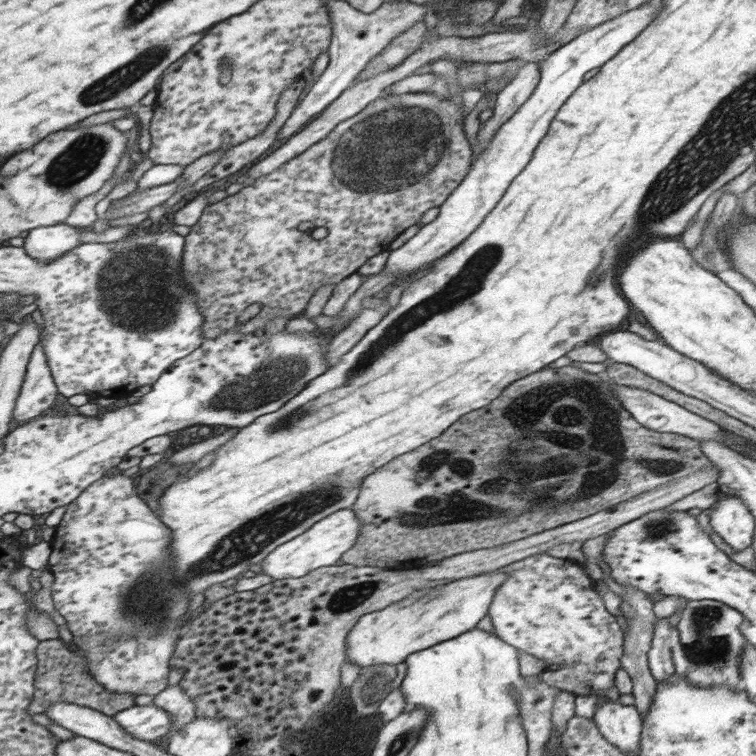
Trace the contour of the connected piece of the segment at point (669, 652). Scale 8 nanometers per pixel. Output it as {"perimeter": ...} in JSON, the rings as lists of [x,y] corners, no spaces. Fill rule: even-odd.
{"perimeter":[[[658,618],[654,626],[651,649],[648,651],[648,664],[652,676],[657,682],[666,682],[675,674],[673,651],[680,642],[677,627],[672,626],[669,618]]]}

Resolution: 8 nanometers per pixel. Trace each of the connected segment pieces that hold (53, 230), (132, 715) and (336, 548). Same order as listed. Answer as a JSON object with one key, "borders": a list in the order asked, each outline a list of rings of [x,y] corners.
{"borders":[[[[58,223],[54,226],[40,226],[29,230],[24,238],[24,249],[28,255],[38,261],[52,261],[56,257],[70,251],[80,245],[81,232],[92,230],[88,228],[76,228],[66,223]]],[[[152,703],[145,706],[128,707],[126,710],[117,712],[114,719],[132,737],[144,741],[154,741],[168,734],[174,726],[172,715]]],[[[351,508],[337,510],[315,522],[306,532],[272,550],[260,562],[263,569],[261,573],[271,576],[274,580],[294,580],[306,577],[316,569],[335,565],[342,555],[356,544],[362,529],[362,521],[356,517],[355,511]]]]}

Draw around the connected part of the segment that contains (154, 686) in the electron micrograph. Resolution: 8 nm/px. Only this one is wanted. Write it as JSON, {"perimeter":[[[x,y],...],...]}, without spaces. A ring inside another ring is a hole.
{"perimeter":[[[118,471],[116,475],[104,475],[102,478],[96,480],[96,482],[90,484],[88,488],[84,489],[80,493],[80,496],[76,500],[66,505],[66,512],[64,512],[62,520],[54,527],[55,534],[50,541],[52,546],[51,557],[49,558],[49,570],[53,574],[54,580],[51,586],[52,599],[54,608],[66,619],[66,626],[73,634],[74,650],[80,655],[84,655],[88,659],[89,673],[104,687],[110,694],[115,692],[120,693],[132,693],[137,696],[139,694],[150,694],[156,696],[168,687],[168,673],[172,666],[171,658],[172,653],[175,652],[176,641],[180,640],[180,629],[184,624],[187,624],[193,615],[189,610],[189,604],[192,600],[185,590],[184,582],[178,582],[174,580],[172,582],[172,576],[168,570],[172,570],[172,564],[168,568],[168,560],[166,560],[166,554],[170,548],[170,534],[168,534],[168,526],[162,524],[157,512],[152,512],[148,505],[144,504],[144,500],[138,497],[136,493],[136,481],[131,477],[125,476],[124,471]]]}

